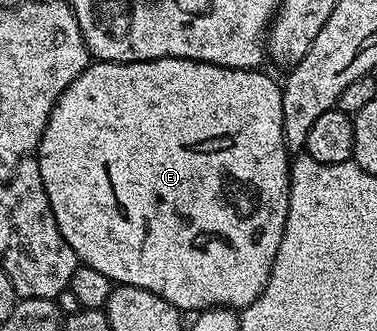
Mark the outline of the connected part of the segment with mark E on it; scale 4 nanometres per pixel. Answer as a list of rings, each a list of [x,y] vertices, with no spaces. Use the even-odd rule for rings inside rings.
[[[163,57],[153,61],[96,61],[89,64],[88,69],[82,71],[82,75],[78,75],[78,79],[74,79],[74,83],[70,83],[70,87],[66,87],[66,91],[62,91],[62,95],[54,103],[54,107],[50,111],[50,119],[46,123],[46,131],[42,135],[40,145],[34,154],[38,167],[42,171],[42,183],[46,187],[46,195],[50,199],[50,207],[54,211],[54,219],[58,223],[58,231],[64,237],[64,242],[74,250],[77,258],[83,264],[94,267],[94,271],[102,271],[102,275],[106,275],[116,285],[142,287],[162,299],[166,299],[166,303],[170,303],[175,309],[181,311],[187,311],[187,309],[199,311],[202,309],[222,308],[239,311],[250,303],[254,303],[254,299],[258,299],[258,295],[262,295],[262,291],[270,279],[270,271],[274,267],[274,259],[278,255],[278,247],[282,247],[282,235],[286,231],[286,219],[288,218],[290,154],[284,142],[284,132],[282,131],[281,88],[282,85],[279,80],[275,81],[274,78],[267,77],[264,71],[260,69],[231,69],[230,67],[211,65],[205,61],[191,61],[181,57]]]

